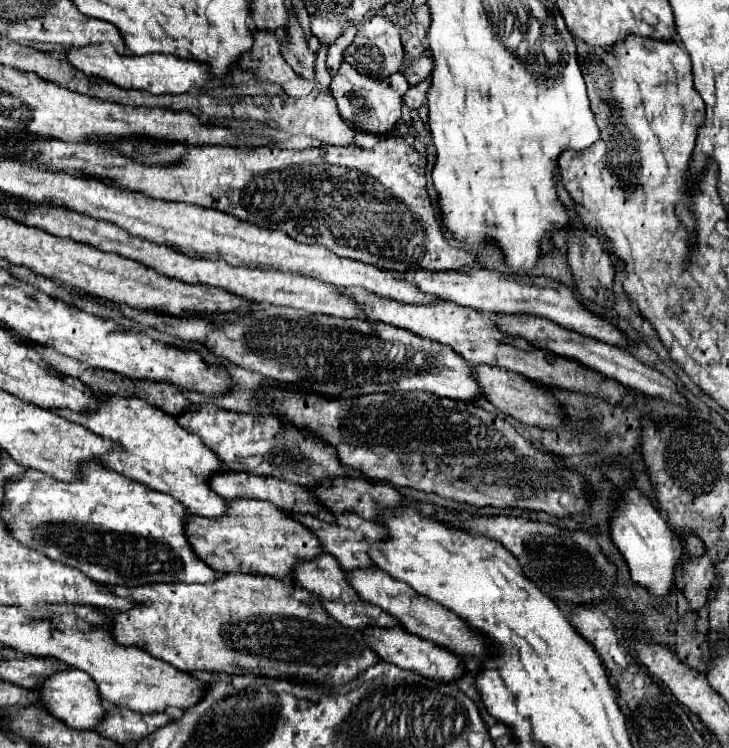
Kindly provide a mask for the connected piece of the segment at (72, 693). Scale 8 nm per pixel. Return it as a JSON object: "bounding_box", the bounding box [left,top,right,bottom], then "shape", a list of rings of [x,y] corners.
{"bounding_box":[39,668,107,730],"shape":[[[69,668],[65,672],[59,672],[51,678],[47,678],[43,682],[39,694],[43,694],[43,702],[47,702],[47,706],[51,706],[51,714],[55,714],[57,718],[63,718],[63,722],[67,722],[67,726],[77,728],[77,730],[97,730],[97,724],[107,716],[105,708],[101,706],[101,696],[95,686],[95,680],[89,674],[85,674],[83,670]]]}

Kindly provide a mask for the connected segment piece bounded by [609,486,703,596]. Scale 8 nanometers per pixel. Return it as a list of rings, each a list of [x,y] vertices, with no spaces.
[[[633,486],[625,490],[623,502],[621,502],[619,510],[613,514],[613,518],[609,520],[609,526],[611,526],[611,538],[613,538],[615,546],[619,548],[619,552],[623,554],[623,558],[629,564],[633,582],[645,586],[655,596],[665,596],[669,592],[673,578],[675,578],[675,564],[685,552],[687,554],[703,554],[701,542],[693,534],[687,534],[685,546],[675,548],[673,532],[671,532],[669,524],[665,522],[665,518]]]

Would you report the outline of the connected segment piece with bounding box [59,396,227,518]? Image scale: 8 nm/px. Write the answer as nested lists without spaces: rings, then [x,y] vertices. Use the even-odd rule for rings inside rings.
[[[107,396],[107,402],[95,414],[71,414],[69,410],[59,410],[59,414],[71,422],[79,422],[103,438],[121,444],[119,454],[107,454],[105,466],[111,470],[179,500],[191,514],[205,518],[221,518],[227,514],[227,500],[211,490],[211,476],[223,472],[223,462],[203,446],[199,436],[185,430],[171,414],[147,404],[141,398],[117,398]]]

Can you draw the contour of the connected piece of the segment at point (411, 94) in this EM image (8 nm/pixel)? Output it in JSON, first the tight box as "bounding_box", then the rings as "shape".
{"bounding_box":[403,80,431,108],"shape":[[[423,80],[423,82],[419,82],[419,84],[411,84],[409,90],[407,90],[405,96],[403,96],[403,102],[405,102],[409,108],[419,108],[419,106],[423,106],[429,84],[431,84],[429,80]]]}

